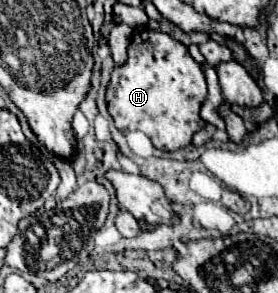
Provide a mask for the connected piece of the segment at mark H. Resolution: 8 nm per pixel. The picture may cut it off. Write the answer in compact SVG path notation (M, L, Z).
M151 28L137 30L129 44L129 58L125 64L113 68L105 94L109 114L123 134L141 130L151 138L155 148L165 152L189 146L193 134L205 126L199 116L205 98L207 84L203 68L189 56L187 46Z

